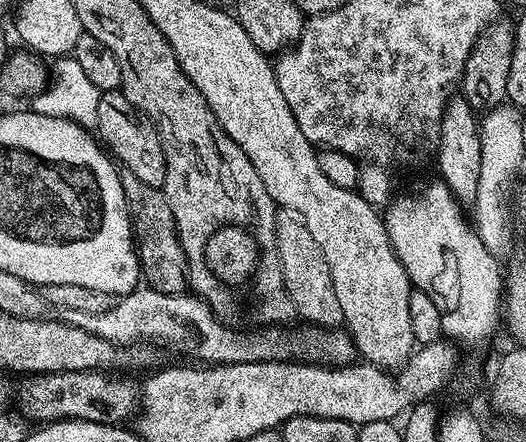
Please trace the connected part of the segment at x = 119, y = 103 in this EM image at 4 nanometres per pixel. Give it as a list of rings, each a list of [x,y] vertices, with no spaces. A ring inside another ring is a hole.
[[[106,90],[101,93],[94,130],[109,155],[123,169],[134,172],[142,184],[163,187],[166,180],[166,156],[160,143],[160,133],[138,108],[134,108],[134,104],[130,104],[130,100],[126,100],[123,92]]]

